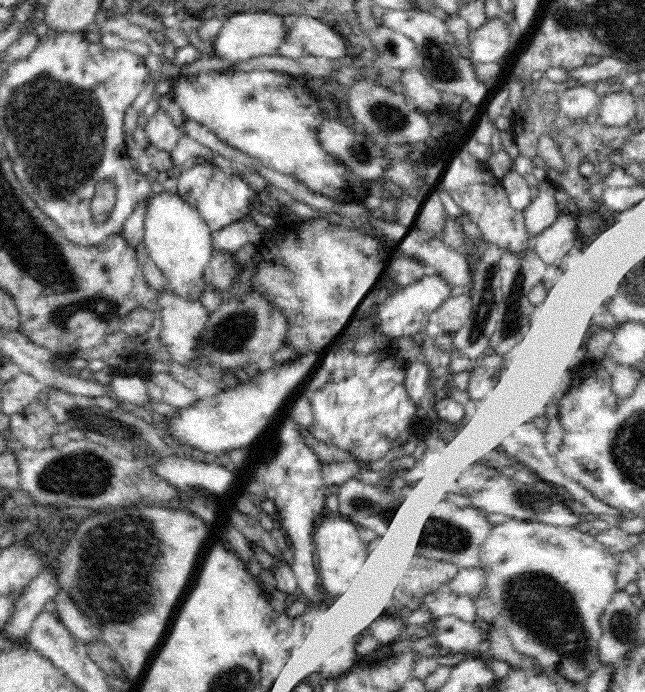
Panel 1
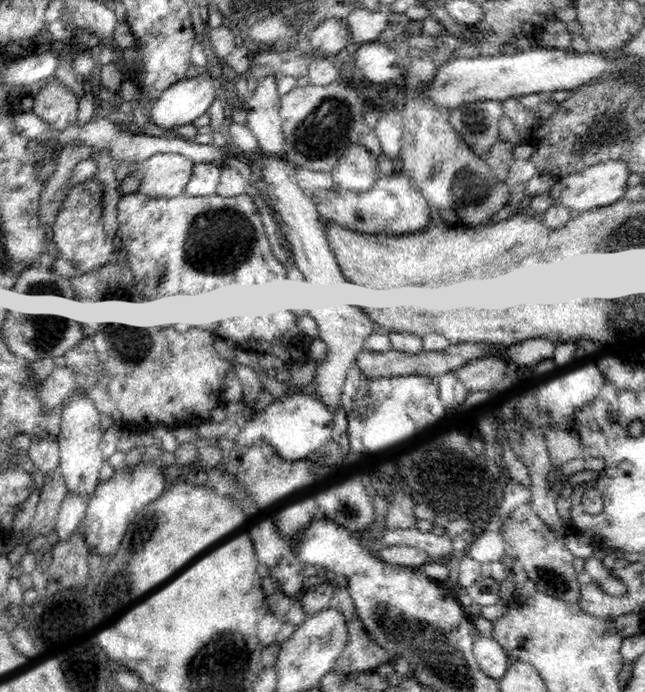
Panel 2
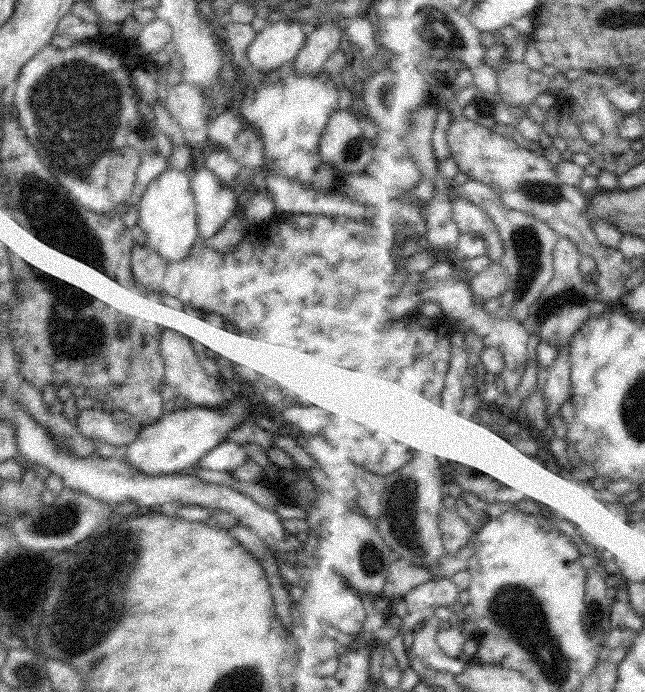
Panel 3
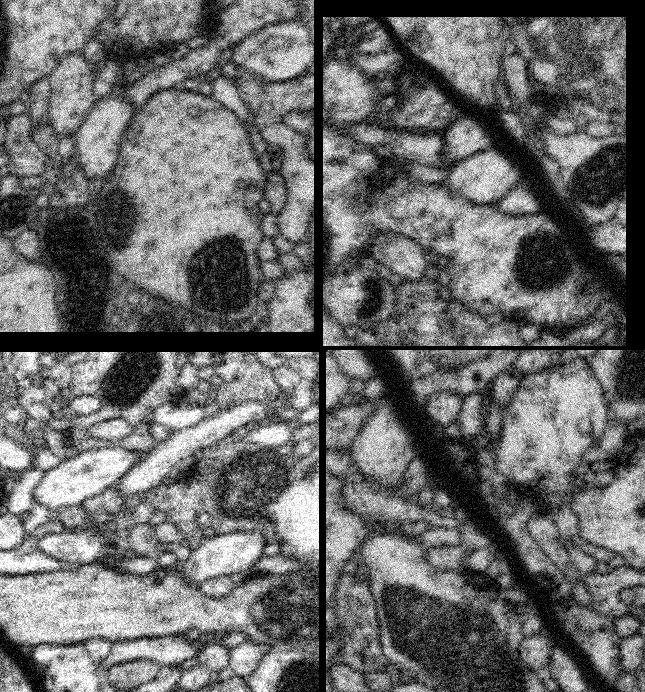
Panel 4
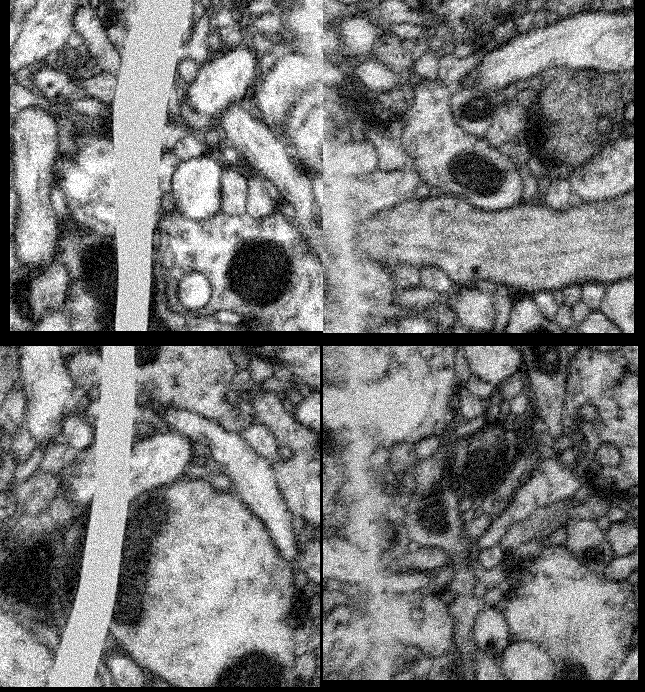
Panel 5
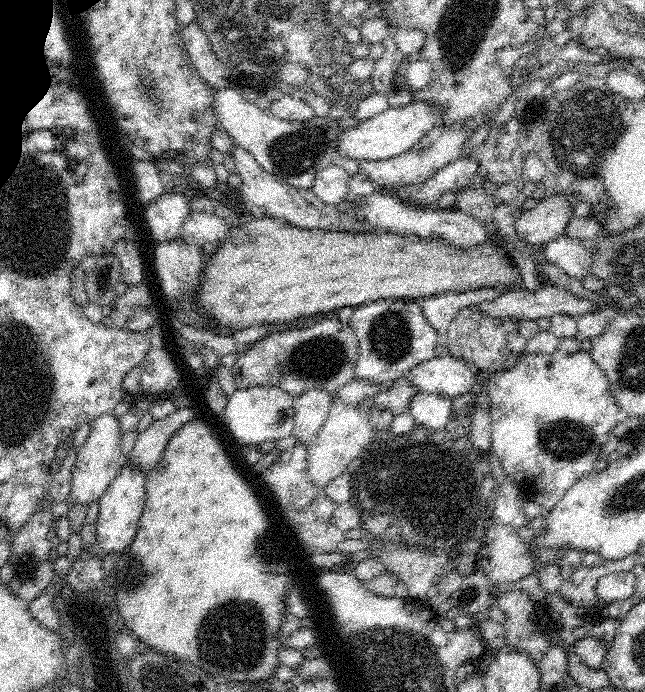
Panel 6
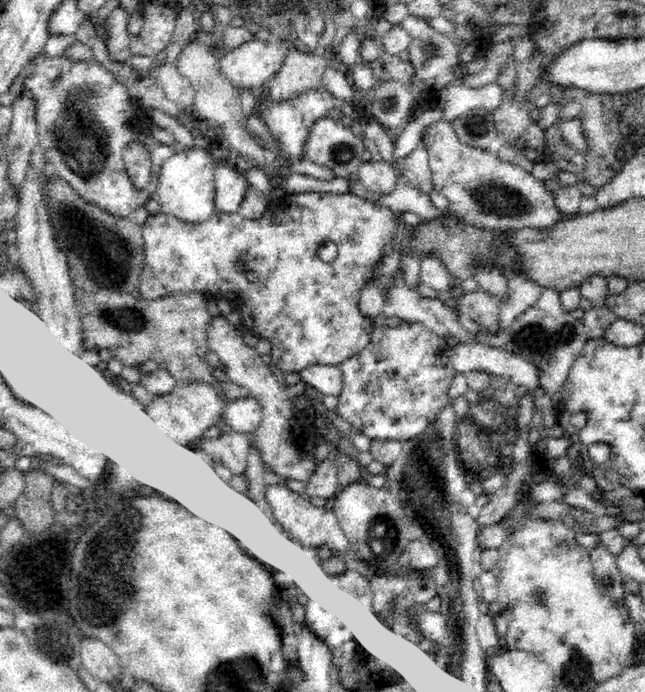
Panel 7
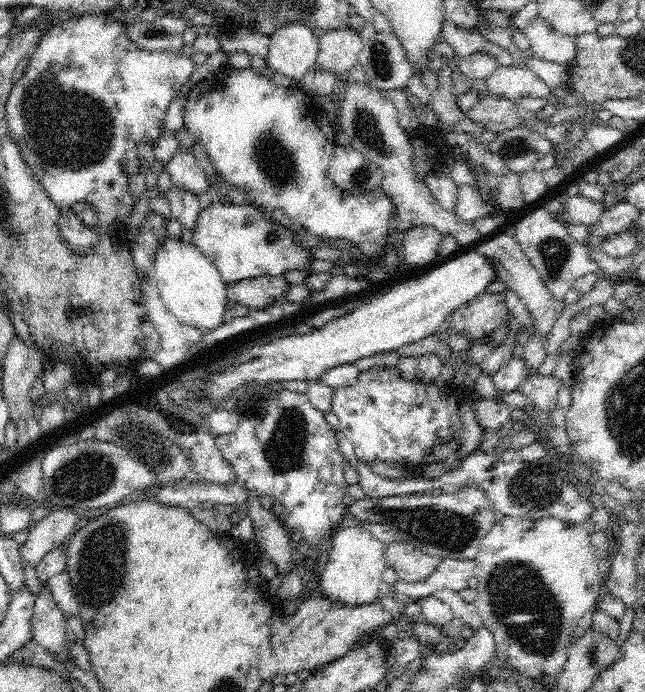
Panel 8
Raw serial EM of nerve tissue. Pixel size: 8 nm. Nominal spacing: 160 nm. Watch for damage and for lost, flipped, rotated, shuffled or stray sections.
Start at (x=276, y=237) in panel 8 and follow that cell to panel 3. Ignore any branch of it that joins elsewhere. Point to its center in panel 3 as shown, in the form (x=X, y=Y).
(x=214, y=206)

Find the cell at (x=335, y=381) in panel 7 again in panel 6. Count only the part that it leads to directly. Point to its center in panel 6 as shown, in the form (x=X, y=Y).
(x=257, y=415)

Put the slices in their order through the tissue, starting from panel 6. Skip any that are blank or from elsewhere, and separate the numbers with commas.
6, 4, 2, 5, 7, 3, 1, 8

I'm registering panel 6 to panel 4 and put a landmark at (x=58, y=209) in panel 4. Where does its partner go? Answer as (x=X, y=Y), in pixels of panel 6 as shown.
(x=71, y=565)

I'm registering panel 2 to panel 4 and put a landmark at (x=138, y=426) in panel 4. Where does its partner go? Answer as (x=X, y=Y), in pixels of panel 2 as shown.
(x=505, y=42)

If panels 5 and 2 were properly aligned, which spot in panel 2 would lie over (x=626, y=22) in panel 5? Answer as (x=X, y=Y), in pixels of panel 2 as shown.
(x=644, y=52)

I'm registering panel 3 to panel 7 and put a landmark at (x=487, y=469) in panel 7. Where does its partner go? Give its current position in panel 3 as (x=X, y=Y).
(x=467, y=492)

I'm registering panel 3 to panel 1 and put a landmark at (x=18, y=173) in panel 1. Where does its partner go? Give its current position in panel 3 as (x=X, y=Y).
(x=33, y=143)

